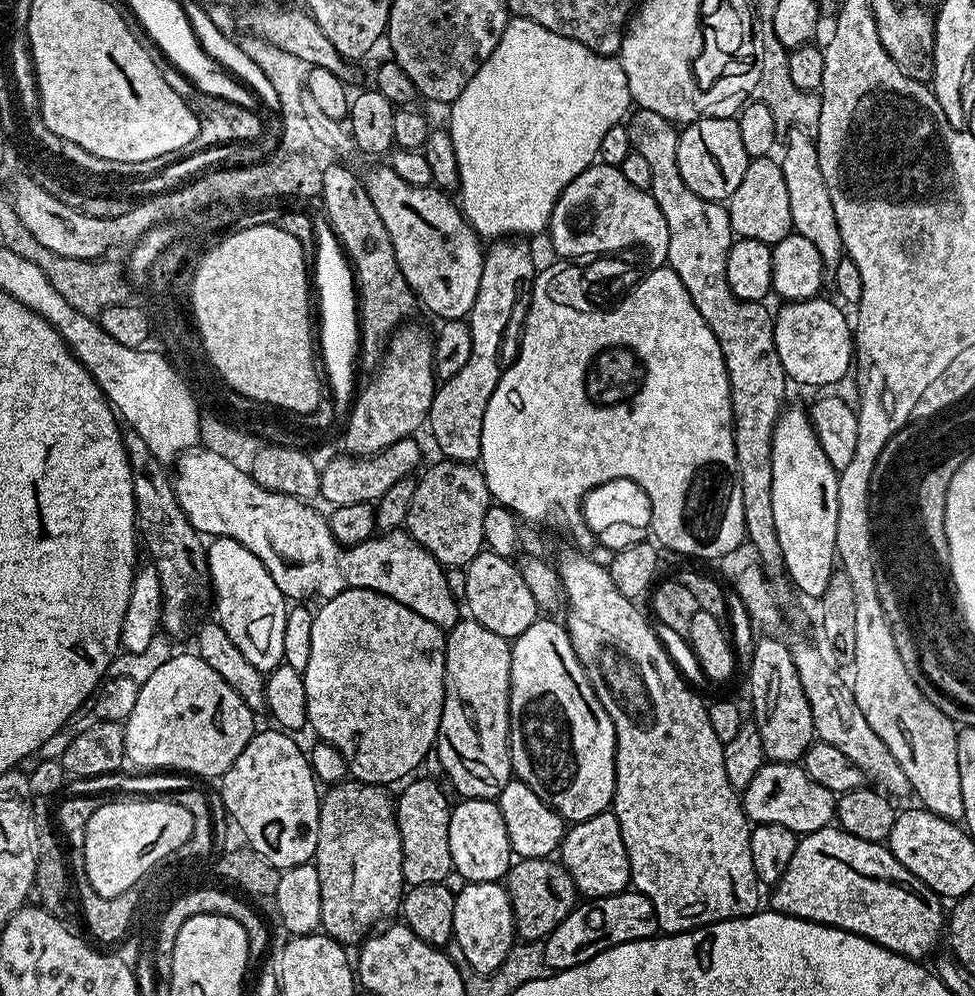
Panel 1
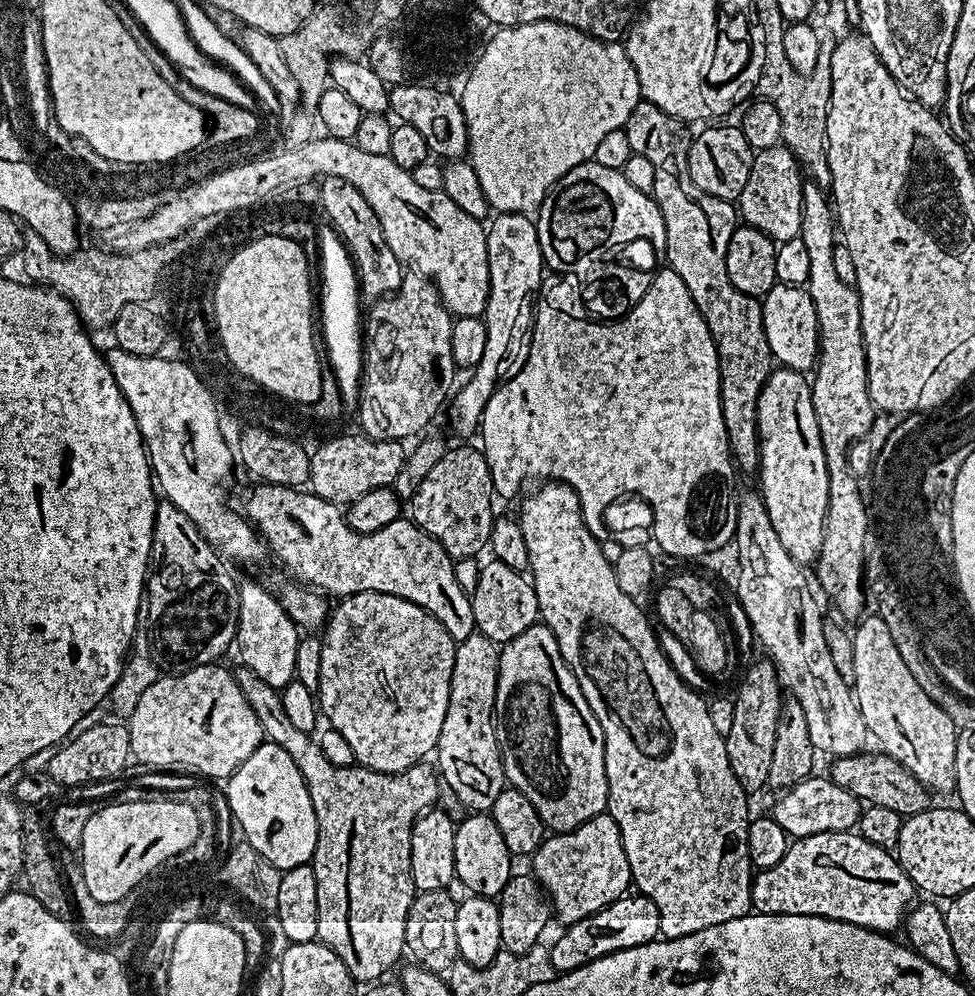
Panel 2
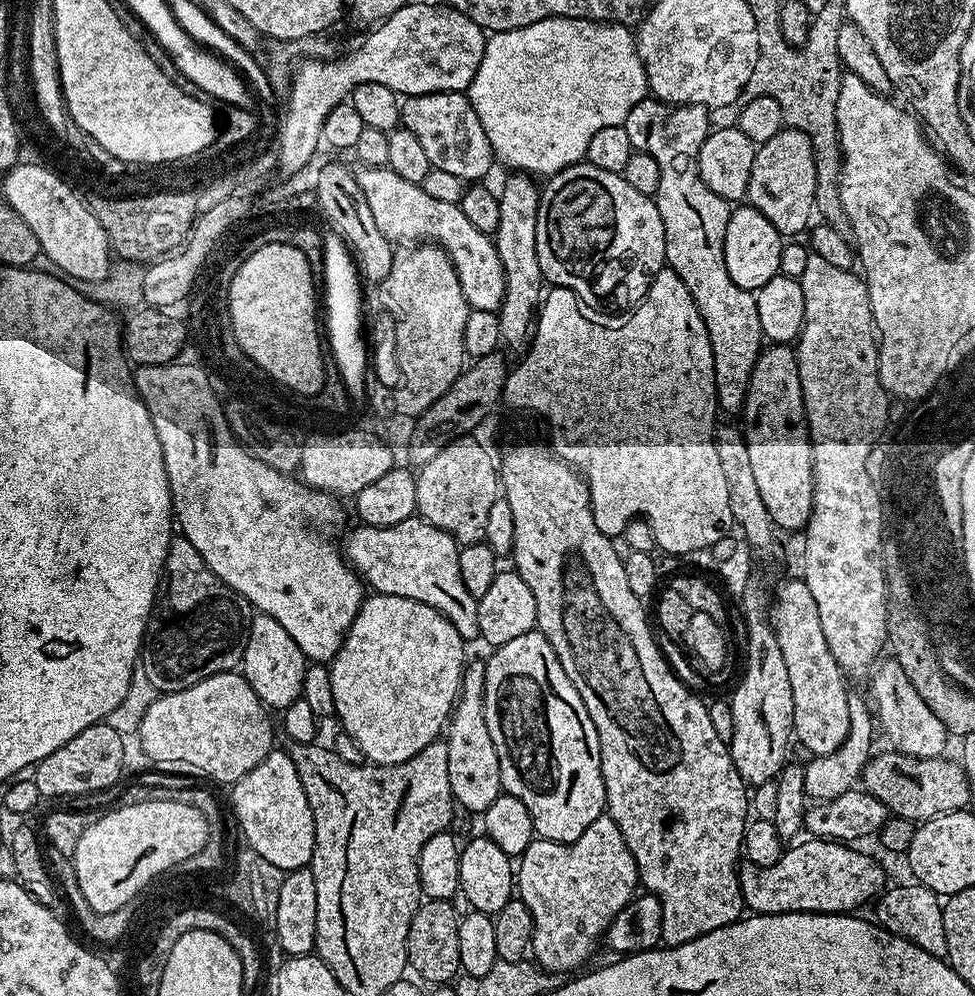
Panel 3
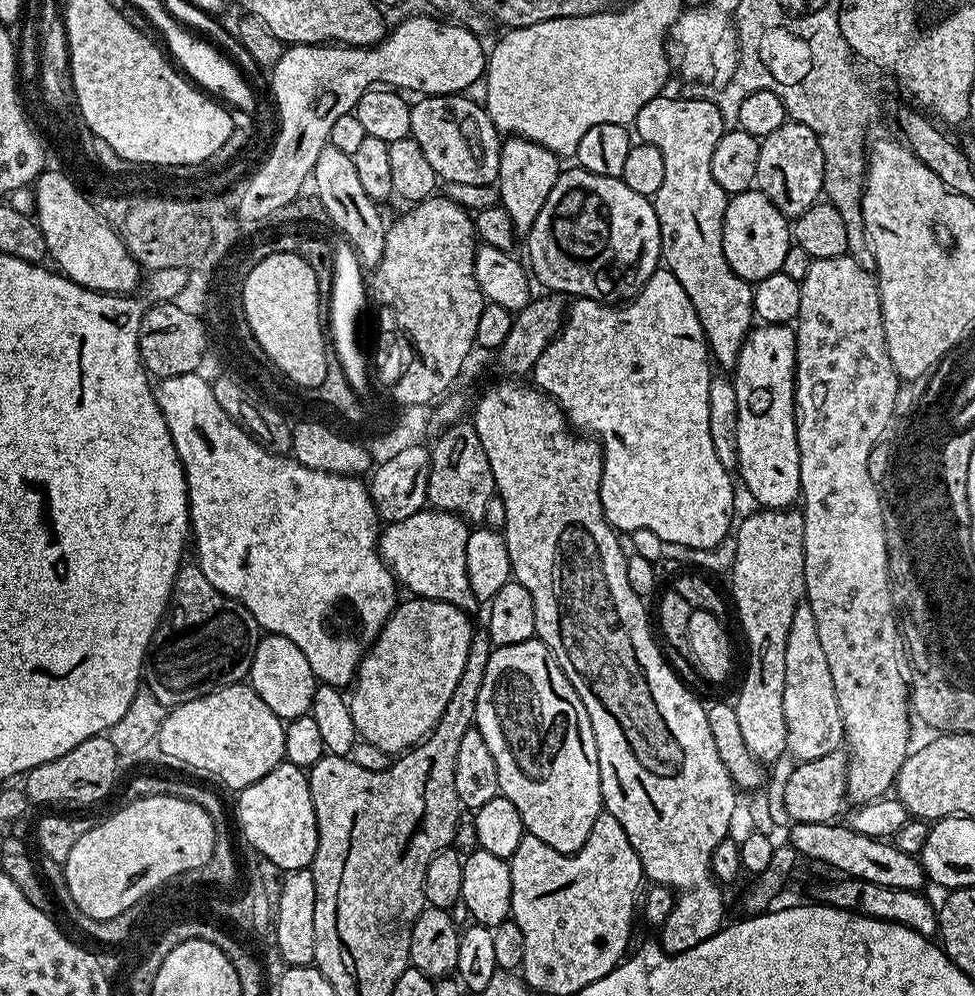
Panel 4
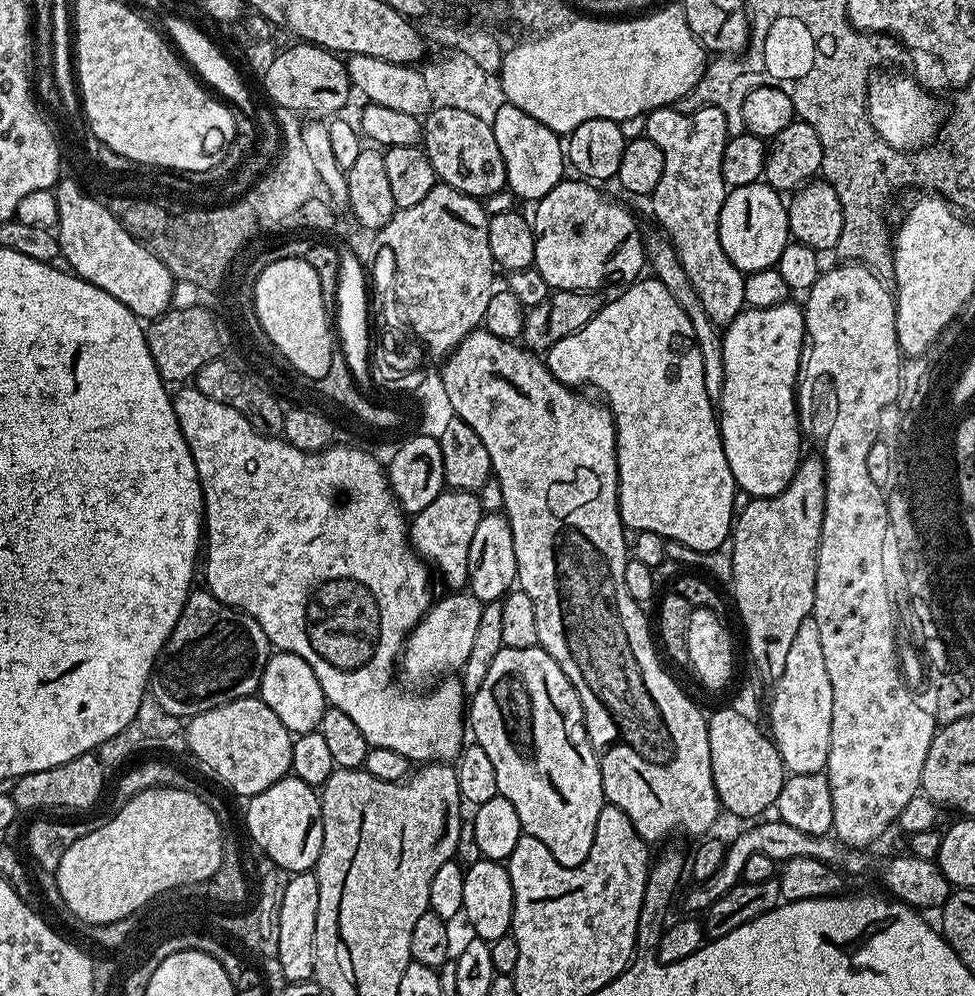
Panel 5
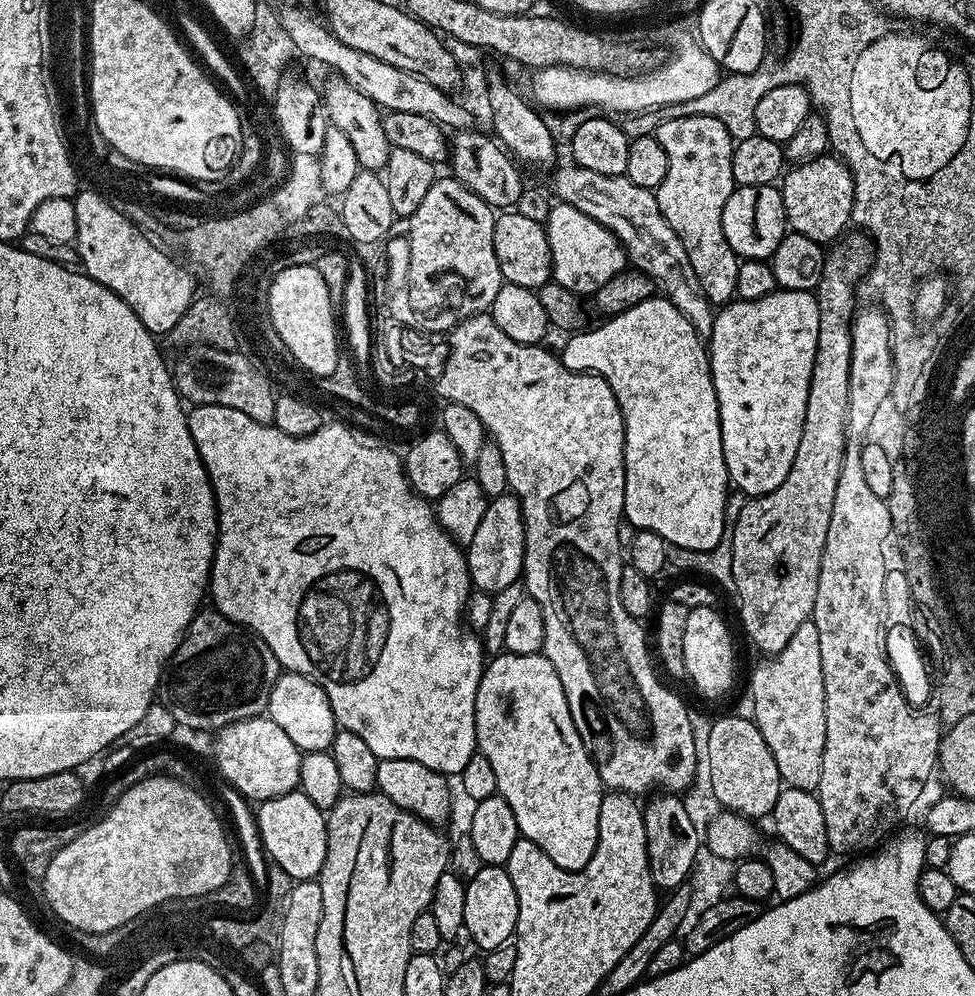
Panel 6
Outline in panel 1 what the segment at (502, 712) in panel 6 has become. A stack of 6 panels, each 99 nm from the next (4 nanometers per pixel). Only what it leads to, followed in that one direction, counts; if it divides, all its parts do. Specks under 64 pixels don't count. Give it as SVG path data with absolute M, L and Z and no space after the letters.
M538 618L529 628L522 630L522 634L511 641L512 653L510 654L510 734L508 745L510 746L510 758L515 779L521 780L542 802L546 802L553 808L565 822L579 822L594 818L599 812L609 811L612 803L612 795L616 793L616 735L614 734L614 722L610 722L610 714L598 702L598 694L594 694L594 686L582 666L578 662L578 654L574 654L574 646L570 642L570 634L563 623L556 618Z

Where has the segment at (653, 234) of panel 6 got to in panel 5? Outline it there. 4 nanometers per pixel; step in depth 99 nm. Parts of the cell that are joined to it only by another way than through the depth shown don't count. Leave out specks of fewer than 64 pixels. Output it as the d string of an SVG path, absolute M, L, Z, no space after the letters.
M663 234L657 236L648 236L646 240L646 260L650 265L651 275L655 279L662 282L662 286L666 286L666 290L670 290L670 294L674 294L674 298L678 302L678 306L682 306L682 310L686 310L686 314L690 318L690 322L694 326L694 338L696 339L696 348L702 354L702 378L706 382L706 390L708 397L713 402L719 401L720 391L724 385L724 337L721 329L714 321L710 319L706 310L702 306L702 302L686 270L682 266L682 262L676 253L676 247L672 245L672 241Z

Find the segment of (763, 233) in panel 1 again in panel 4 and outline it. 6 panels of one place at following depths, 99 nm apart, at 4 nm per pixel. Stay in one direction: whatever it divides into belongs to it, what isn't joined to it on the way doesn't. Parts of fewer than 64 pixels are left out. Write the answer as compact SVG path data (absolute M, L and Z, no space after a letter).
M789 119L778 126L774 134L766 134L760 140L755 187L766 194L774 206L778 206L783 216L801 216L821 199L824 190L823 158L824 151L818 144L814 130L810 130L810 126L802 126L797 120Z

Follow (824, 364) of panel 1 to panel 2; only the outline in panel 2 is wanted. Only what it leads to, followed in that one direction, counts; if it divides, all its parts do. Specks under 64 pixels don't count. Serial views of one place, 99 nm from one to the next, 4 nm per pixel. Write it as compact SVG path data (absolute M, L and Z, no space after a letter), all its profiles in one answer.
M777 282L762 298L760 309L773 361L795 372L811 373L820 354L820 326L807 287Z

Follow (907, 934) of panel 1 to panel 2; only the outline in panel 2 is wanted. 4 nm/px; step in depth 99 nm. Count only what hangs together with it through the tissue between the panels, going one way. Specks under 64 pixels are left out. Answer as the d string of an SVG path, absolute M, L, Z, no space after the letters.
M856 830L810 834L793 839L786 854L782 854L782 862L759 869L752 877L752 906L756 912L775 916L821 916L885 934L895 933L895 928L897 931L903 925L913 903L912 892L912 879L904 873L895 855L889 849L874 846L874 842L866 842L866 838L862 838Z

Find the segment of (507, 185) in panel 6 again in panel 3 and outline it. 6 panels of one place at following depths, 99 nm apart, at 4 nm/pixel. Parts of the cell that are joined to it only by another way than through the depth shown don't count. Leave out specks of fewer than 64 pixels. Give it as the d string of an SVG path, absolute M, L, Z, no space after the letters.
M464 92L424 93L409 96L400 106L400 123L415 134L426 149L433 168L446 170L465 182L480 182L494 165L490 138L478 122L478 114Z

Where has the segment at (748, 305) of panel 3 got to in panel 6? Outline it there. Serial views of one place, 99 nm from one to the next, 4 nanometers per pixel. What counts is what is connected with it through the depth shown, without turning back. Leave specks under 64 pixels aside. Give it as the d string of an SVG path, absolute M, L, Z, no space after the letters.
M706 116L670 118L657 126L654 135L662 142L670 162L662 186L654 189L658 206L686 246L690 266L694 266L706 298L714 306L723 306L735 297L740 265L730 242L726 242L726 234L722 234L722 206L737 187L732 165L734 141L718 118Z

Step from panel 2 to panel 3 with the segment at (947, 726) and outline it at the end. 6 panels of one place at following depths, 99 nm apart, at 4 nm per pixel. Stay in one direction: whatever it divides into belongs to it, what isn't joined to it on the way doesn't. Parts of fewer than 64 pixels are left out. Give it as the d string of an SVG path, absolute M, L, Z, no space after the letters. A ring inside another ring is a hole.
M894 658L881 659L871 669L870 681L872 680L872 696L870 704L874 709L878 728L892 739L891 747L897 752L905 752L908 756L918 758L930 758L931 756L944 756L950 733L944 727L944 723L926 706L922 694L914 690L914 686L906 676L906 671ZM884 660L884 661L883 661ZM884 731L884 732L883 732Z

